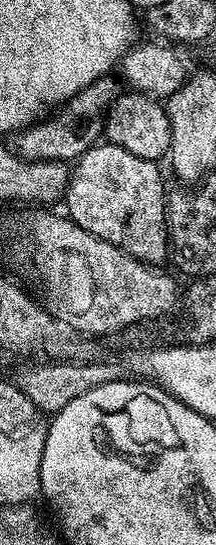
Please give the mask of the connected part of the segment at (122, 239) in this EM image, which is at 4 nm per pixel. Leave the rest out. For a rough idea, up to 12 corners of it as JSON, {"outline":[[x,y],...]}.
{"outline":[[100,142],[66,215],[142,264],[169,256],[160,165]]}

